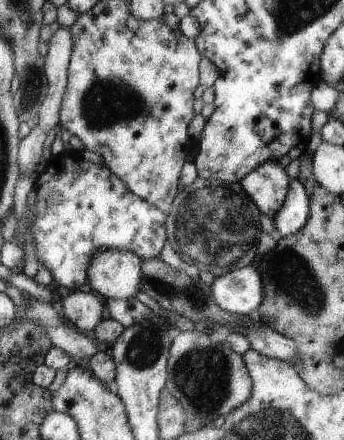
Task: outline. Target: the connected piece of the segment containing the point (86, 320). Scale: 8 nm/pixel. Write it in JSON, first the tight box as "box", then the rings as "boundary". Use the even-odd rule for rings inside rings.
{"box":[61,289,107,335],"boundary":[[[79,289],[72,290],[63,301],[61,301],[63,308],[63,316],[72,322],[77,329],[89,335],[93,333],[94,328],[107,315],[107,304],[105,300],[95,294],[83,293]]]}

